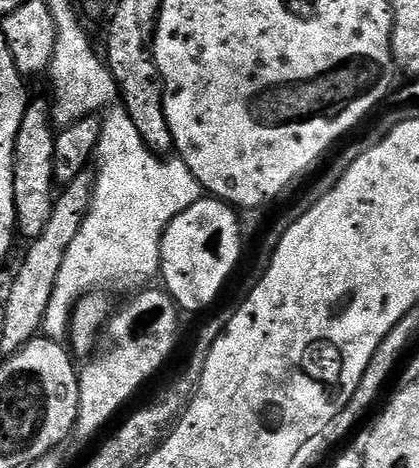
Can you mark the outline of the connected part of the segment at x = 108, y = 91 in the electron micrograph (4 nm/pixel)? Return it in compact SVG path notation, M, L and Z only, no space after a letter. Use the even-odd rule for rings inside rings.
M67 20L55 24L55 51L52 53L49 74L51 73L51 91L55 94L55 103L59 106L59 111L63 115L71 115L72 120L85 119L94 116L97 112L110 101L116 98L117 88L113 77L109 73L106 62L102 58L95 56L95 51L91 48L91 43L87 38L88 32L77 31Z

